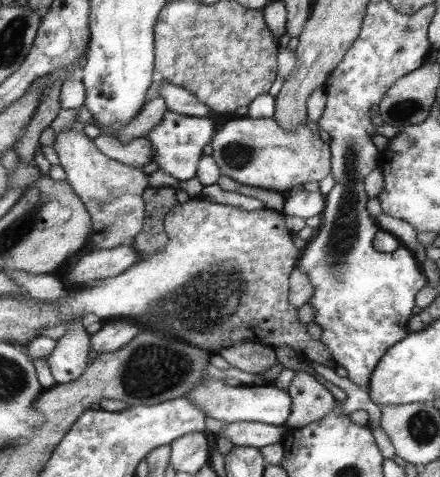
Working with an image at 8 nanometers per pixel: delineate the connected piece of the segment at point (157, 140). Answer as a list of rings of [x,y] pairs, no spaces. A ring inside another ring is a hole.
[[[165,112],[161,122],[143,137],[149,140],[151,148],[155,150],[155,157],[151,162],[156,163],[162,171],[166,172],[165,174],[181,182],[195,178],[198,163],[203,157],[201,148],[215,139],[215,126],[214,117],[182,116],[180,113]]]

